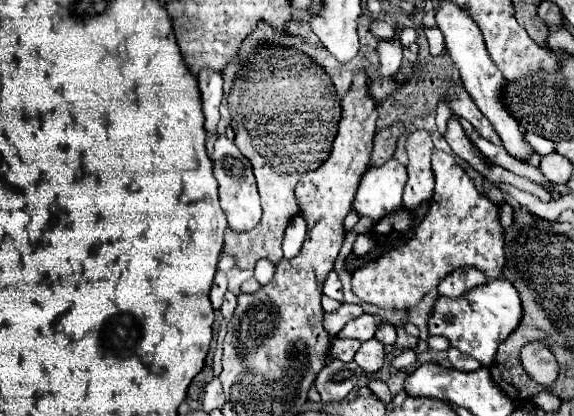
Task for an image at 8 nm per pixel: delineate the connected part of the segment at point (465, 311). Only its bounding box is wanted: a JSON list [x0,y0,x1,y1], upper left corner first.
[427,278,521,368]

